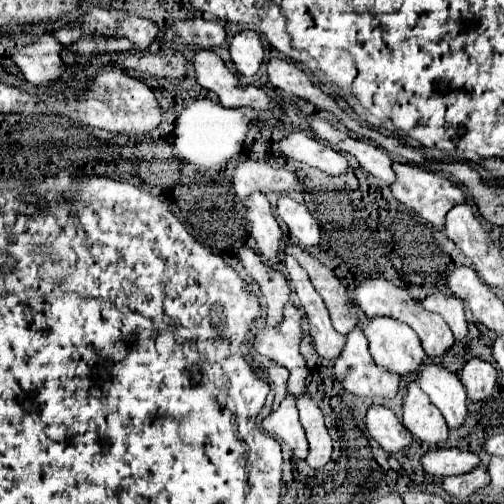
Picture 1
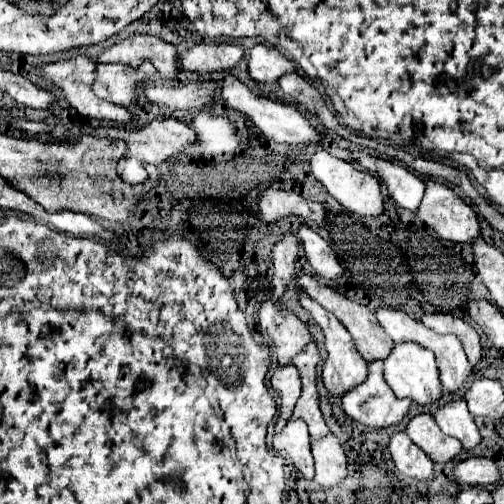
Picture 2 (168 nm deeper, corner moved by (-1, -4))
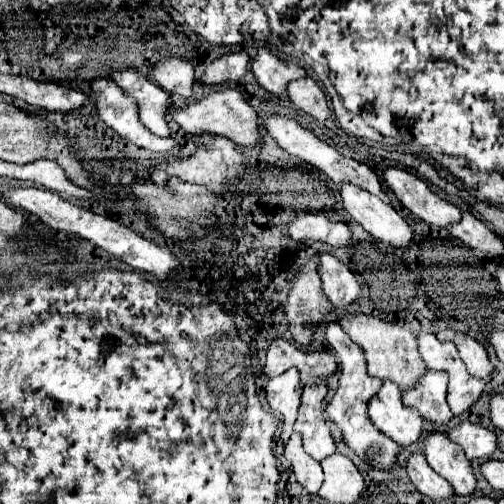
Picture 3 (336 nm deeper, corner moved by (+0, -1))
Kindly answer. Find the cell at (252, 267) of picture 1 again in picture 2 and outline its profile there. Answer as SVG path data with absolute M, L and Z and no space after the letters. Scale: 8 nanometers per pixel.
M263 302L259 308L259 330L279 366L287 366L309 342L315 342L307 324L279 304Z

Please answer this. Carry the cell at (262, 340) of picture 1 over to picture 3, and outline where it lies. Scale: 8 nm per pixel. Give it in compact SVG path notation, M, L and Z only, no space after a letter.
M322 379L306 383L302 391L302 403L298 411L298 419L294 423L294 431L298 431L304 439L304 449L314 459L322 461L326 455L336 451L334 437L326 425L322 413L322 401L328 393L328 387Z

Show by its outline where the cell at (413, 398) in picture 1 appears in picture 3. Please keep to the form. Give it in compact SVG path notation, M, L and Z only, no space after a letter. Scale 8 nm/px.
M428 433L424 439L424 453L428 465L444 479L448 479L456 495L470 495L474 491L476 475L472 473L470 461L466 459L462 447L450 441L444 433Z

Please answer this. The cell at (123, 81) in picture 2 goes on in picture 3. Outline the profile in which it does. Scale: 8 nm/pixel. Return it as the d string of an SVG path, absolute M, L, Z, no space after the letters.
M134 69L112 71L112 81L124 91L124 95L134 97L138 101L138 117L146 129L154 135L170 137L168 127L168 105L170 95L156 83L150 83L144 75Z

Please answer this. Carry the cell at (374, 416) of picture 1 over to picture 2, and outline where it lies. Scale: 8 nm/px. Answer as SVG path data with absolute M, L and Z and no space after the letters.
M405 432L393 434L393 438L389 442L389 452L393 456L395 466L405 476L411 476L421 482L429 482L435 478L433 462L427 458L427 454L423 454L423 450L419 450L411 442L411 438Z

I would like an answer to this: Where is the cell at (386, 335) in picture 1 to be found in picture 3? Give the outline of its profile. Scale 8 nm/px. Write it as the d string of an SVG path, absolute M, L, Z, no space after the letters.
M426 369L412 387L402 389L402 403L414 407L422 417L442 425L452 419L452 411L446 403L446 371Z

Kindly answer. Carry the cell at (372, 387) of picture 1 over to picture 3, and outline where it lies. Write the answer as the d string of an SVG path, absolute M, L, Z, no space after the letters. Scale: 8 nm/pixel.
M382 379L382 387L370 397L368 417L378 431L398 445L416 443L422 431L422 417L418 411L402 405L400 387L392 379Z

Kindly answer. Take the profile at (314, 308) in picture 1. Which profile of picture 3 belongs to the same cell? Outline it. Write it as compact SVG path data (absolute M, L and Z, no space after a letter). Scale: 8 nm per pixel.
M330 321L326 323L326 339L332 347L332 351L336 353L336 359L338 359L338 373L340 373L340 379L338 379L338 389L334 391L328 407L326 407L326 413L328 417L340 427L342 431L342 437L344 441L360 455L360 459L364 461L370 461L374 467L378 469L388 469L396 463L396 453L398 453L398 445L392 441L392 439L386 439L386 435L382 435L368 419L366 415L366 399L370 399L370 395L374 395L374 391L378 391L380 387L380 379L376 377L370 377L368 375L368 369L366 369L366 357L364 357L364 351L362 347L358 347L344 331L342 327L336 323L336 321Z

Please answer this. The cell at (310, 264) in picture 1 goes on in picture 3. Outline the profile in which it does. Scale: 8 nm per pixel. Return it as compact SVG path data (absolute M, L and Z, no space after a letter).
M350 313L348 317L340 319L340 327L348 333L348 337L354 343L358 343L364 349L366 361L368 361L368 371L370 371L370 375L374 375L378 379L390 377L400 387L408 387L414 379L418 379L418 375L422 375L422 369L426 369L426 365L422 363L422 357L416 351L416 339L414 339L412 331L400 323L382 321L378 317L366 315L366 313Z

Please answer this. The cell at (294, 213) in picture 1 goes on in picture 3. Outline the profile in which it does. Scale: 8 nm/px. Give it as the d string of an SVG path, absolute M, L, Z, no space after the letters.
M328 251L318 253L318 273L322 275L324 295L332 305L344 307L358 299L360 283L356 281L356 275L332 253Z

